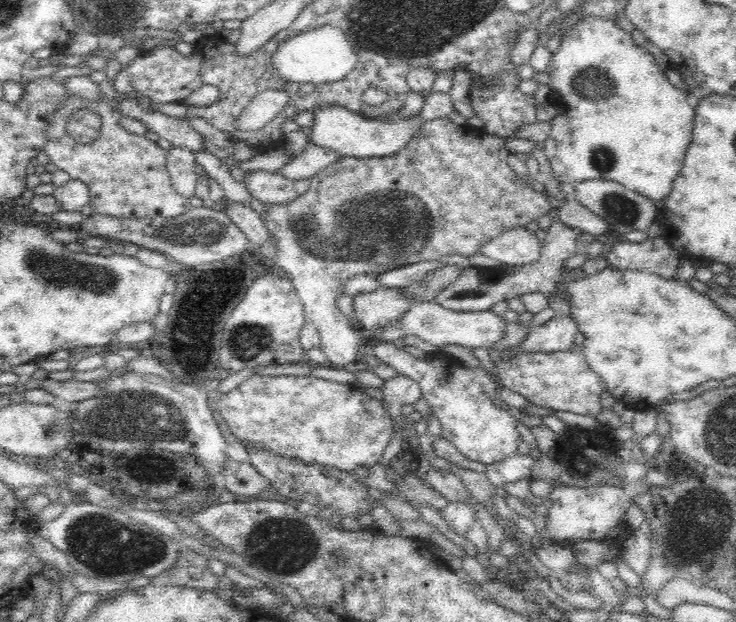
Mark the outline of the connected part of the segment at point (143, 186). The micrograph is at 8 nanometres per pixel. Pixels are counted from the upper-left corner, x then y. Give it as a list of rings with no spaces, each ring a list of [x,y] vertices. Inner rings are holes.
[[[69,95],[50,116],[50,124],[46,126],[46,142],[42,150],[46,152],[50,163],[54,164],[56,169],[63,170],[69,174],[72,180],[81,180],[89,188],[89,204],[92,205],[93,214],[104,214],[114,216],[116,218],[144,218],[144,217],[164,217],[176,218],[185,212],[188,212],[193,206],[189,199],[180,196],[172,186],[169,172],[167,171],[166,158],[168,153],[159,147],[156,142],[152,142],[144,135],[139,136],[130,133],[124,127],[118,124],[118,120],[122,117],[115,106],[120,101],[106,98],[100,100],[84,100],[74,95]],[[76,110],[91,110],[95,116],[99,116],[101,120],[101,131],[99,137],[91,143],[80,143],[74,140],[66,130],[68,118],[76,112]]]

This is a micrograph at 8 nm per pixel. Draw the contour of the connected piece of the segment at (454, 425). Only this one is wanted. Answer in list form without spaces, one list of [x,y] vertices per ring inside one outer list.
[[[373,342],[368,350],[378,358],[379,363],[394,367],[398,375],[410,378],[420,385],[428,408],[441,424],[440,436],[454,444],[457,451],[468,460],[489,465],[516,453],[522,440],[515,420],[509,412],[494,403],[496,398],[500,398],[496,392],[498,384],[481,366],[462,367],[456,359],[440,352],[419,360],[403,349],[396,348],[393,343]]]

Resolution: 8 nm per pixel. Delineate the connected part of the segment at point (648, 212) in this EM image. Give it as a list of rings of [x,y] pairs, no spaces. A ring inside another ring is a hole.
[[[608,179],[586,180],[576,184],[573,192],[574,198],[592,211],[596,216],[603,218],[610,228],[616,228],[618,234],[628,234],[632,230],[648,230],[655,222],[656,212],[658,212],[658,202],[650,200],[628,187],[622,186],[616,181]]]

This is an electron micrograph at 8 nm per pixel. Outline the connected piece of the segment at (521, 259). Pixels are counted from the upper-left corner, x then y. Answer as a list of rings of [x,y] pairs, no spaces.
[[[518,227],[501,232],[496,238],[486,242],[481,253],[498,260],[502,265],[521,267],[529,265],[541,255],[543,245],[534,231]]]

